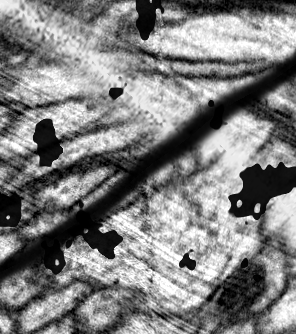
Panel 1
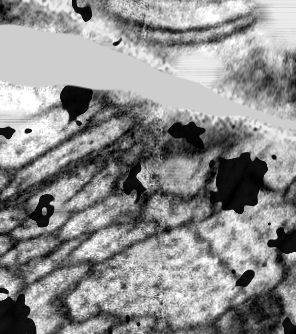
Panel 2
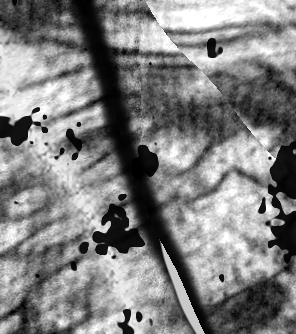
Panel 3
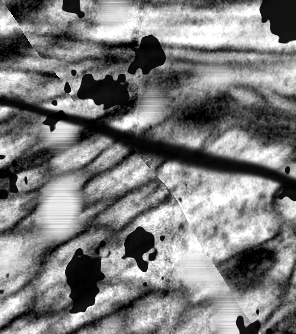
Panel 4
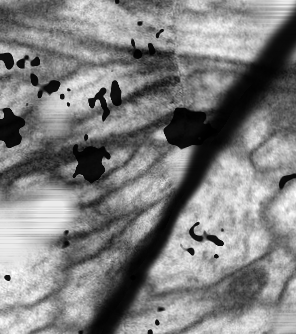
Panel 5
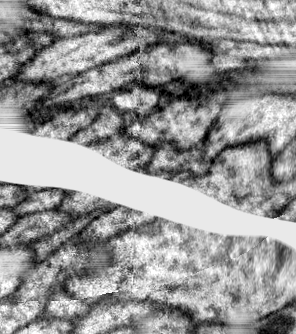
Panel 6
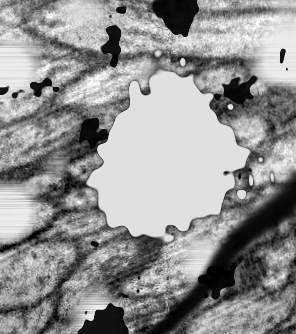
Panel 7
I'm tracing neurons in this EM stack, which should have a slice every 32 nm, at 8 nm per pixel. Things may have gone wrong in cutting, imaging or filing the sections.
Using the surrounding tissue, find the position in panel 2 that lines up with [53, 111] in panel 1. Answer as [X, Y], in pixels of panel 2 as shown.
[37, 123]

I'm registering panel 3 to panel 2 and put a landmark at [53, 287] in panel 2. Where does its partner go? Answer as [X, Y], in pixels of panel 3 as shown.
[70, 282]

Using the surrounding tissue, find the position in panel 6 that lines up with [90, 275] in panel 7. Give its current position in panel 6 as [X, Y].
[55, 280]

